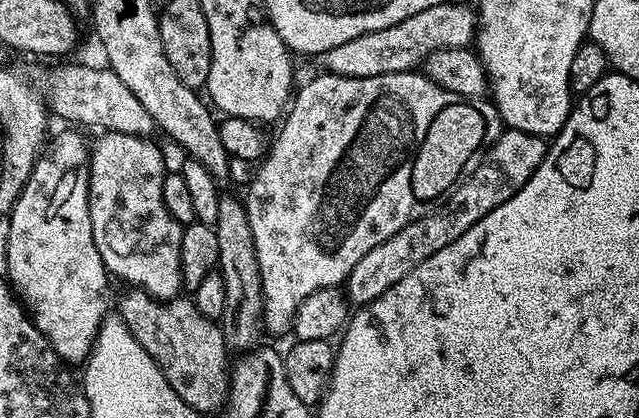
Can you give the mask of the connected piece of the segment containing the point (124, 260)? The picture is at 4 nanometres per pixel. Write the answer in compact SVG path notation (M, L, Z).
M101 132L96 136L98 138L92 139L89 152L89 215L91 216L91 232L95 236L95 248L99 248L99 256L103 260L106 271L114 279L122 278L123 281L129 282L125 284L130 287L146 290L152 298L168 300L178 297L183 290L183 279L181 277L181 231L183 226L182 223L174 220L171 212L167 212L167 204L163 204L163 180L167 173L167 167L165 167L165 158L161 155L160 148L155 143L149 142L153 140L140 134Z

